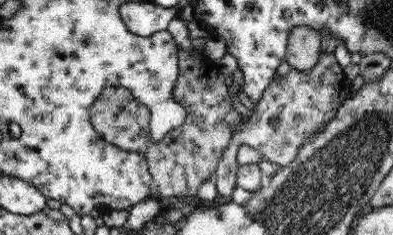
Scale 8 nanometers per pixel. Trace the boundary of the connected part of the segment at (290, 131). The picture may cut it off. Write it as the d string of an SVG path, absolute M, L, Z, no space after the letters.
M321 53L319 62L307 72L291 69L285 78L277 74L262 99L251 106L253 116L248 121L241 120L241 126L233 133L229 146L221 155L213 176L219 201L231 200L238 186L237 171L241 164L237 161L237 151L240 146L259 150L264 160L281 167L291 164L297 158L300 148L335 118L338 108L350 96L350 84L351 80L345 76L344 69L335 57L324 53Z

